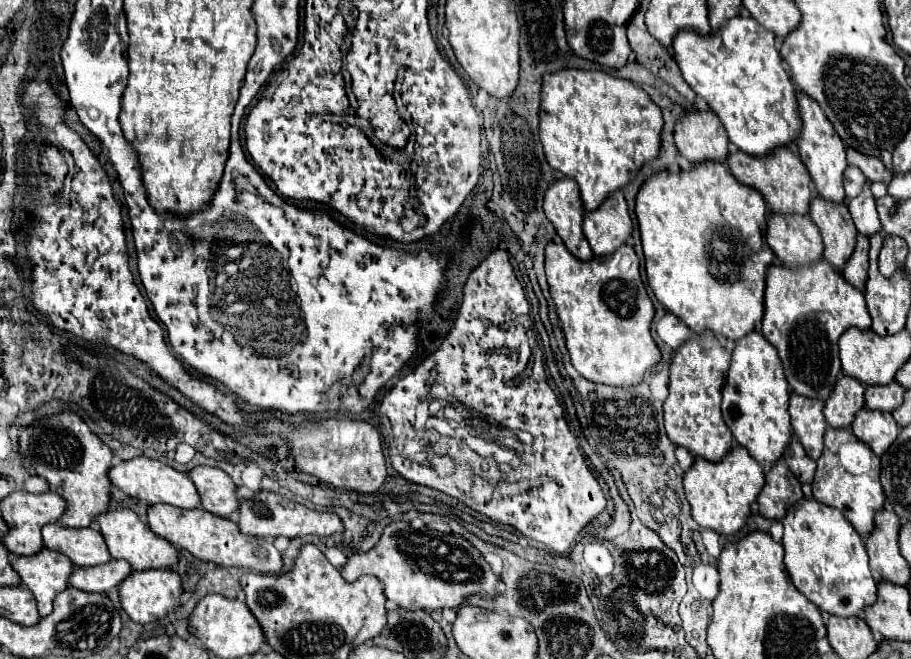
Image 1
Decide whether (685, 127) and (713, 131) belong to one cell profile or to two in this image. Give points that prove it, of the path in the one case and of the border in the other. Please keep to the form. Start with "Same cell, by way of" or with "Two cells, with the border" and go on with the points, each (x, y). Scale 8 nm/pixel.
Same cell, by way of (699, 128)

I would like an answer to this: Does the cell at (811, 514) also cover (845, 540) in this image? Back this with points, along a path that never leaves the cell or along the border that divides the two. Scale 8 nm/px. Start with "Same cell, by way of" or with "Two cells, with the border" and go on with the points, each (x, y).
Same cell, by way of (830, 524)

